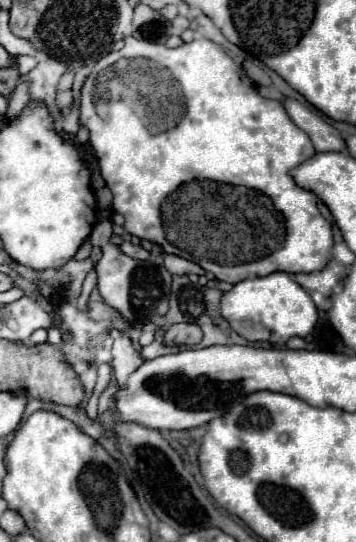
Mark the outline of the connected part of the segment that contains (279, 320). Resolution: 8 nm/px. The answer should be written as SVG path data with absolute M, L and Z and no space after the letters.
M271 273L267 277L253 277L243 279L233 285L231 291L227 291L221 299L221 315L229 321L231 329L237 331L247 341L263 341L271 345L285 345L289 337L305 337L317 323L317 307L311 301L309 293L295 283L287 273Z

